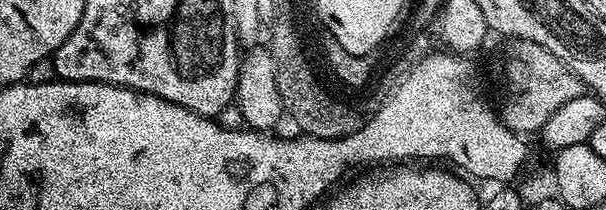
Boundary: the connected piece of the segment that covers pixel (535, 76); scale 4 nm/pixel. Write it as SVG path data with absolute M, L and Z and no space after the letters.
M513 39L508 48L508 57L504 60L504 76L508 79L508 97L504 100L502 119L510 131L517 134L524 132L539 133L540 127L558 110L558 106L566 106L572 98L585 95L586 89L570 69L550 50L538 46L538 42Z

